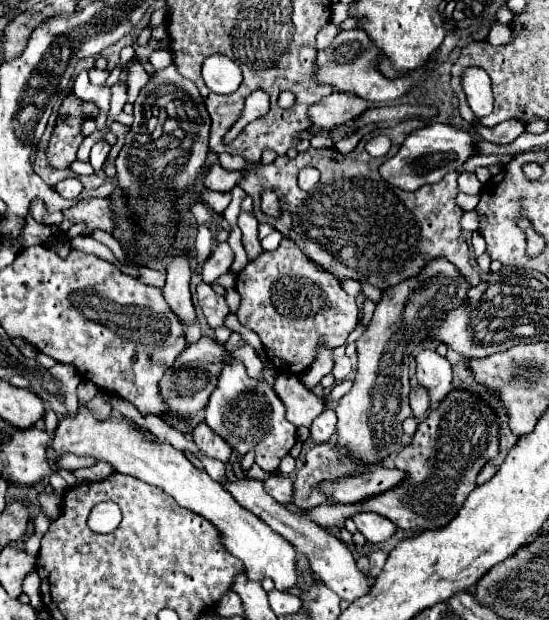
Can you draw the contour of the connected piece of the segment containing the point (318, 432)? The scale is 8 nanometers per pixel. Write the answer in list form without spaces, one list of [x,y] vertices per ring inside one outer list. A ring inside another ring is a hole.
[[[333,409],[329,411],[323,411],[321,417],[317,417],[313,421],[313,425],[309,427],[311,431],[311,439],[315,443],[327,443],[331,439],[331,435],[335,433],[335,425],[337,425],[337,415]]]

